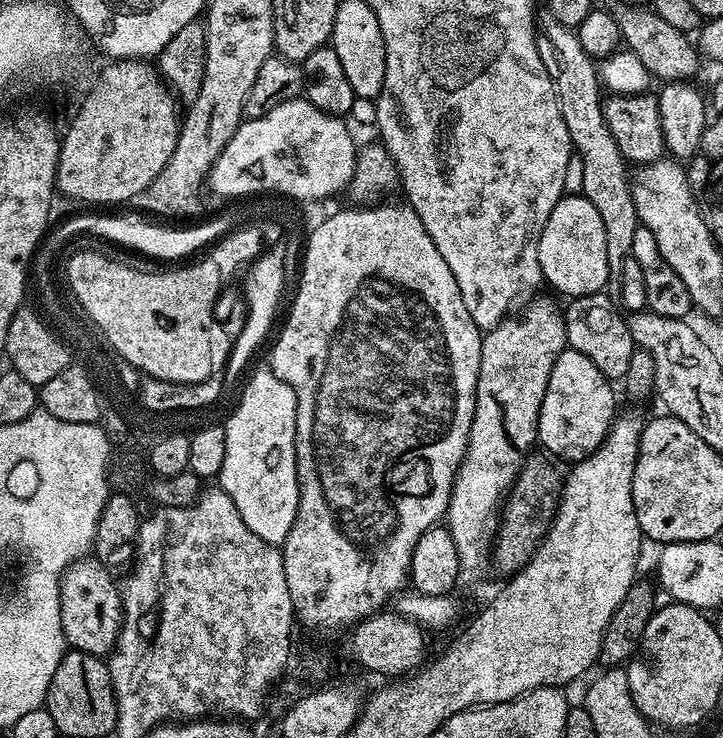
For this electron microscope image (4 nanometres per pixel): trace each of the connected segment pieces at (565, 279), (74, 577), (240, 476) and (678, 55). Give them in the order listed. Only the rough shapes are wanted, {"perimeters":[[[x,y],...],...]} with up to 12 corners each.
{"perimeters":[[[561,196],[538,242],[543,283],[564,298],[608,286],[594,202]],[[95,555],[59,577],[64,639],[107,657],[121,589]],[[260,374],[226,434],[219,487],[258,538],[294,524],[296,399]],[[644,8],[615,13],[623,43],[660,82],[688,82],[701,53]]]}

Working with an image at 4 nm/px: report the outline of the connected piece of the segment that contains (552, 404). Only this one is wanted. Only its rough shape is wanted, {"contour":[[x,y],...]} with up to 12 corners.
{"contour":[[586,354],[550,370],[536,427],[543,451],[594,454],[618,416]]}

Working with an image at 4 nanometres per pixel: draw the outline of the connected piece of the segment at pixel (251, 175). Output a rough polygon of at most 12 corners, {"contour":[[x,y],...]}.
{"contour":[[307,98],[244,120],[214,162],[230,198],[343,193],[358,151]]}

